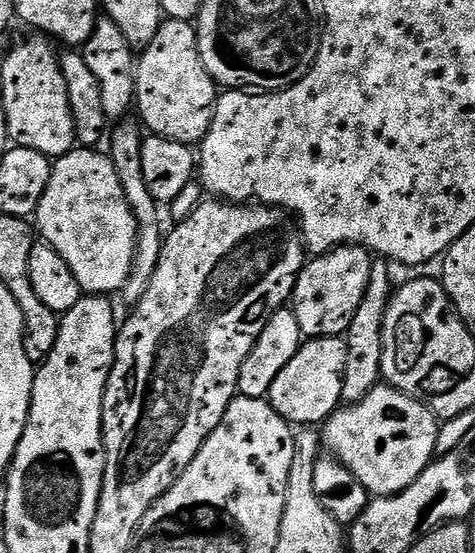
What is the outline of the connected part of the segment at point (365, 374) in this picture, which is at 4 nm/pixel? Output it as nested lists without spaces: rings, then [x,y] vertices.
[[[377,257],[373,260],[371,281],[367,281],[367,293],[363,293],[363,301],[359,301],[359,309],[355,309],[355,317],[343,338],[347,349],[347,365],[343,365],[342,404],[358,403],[371,393],[382,382],[381,358],[383,357],[383,333],[385,332],[385,314],[395,290],[390,264]]]

